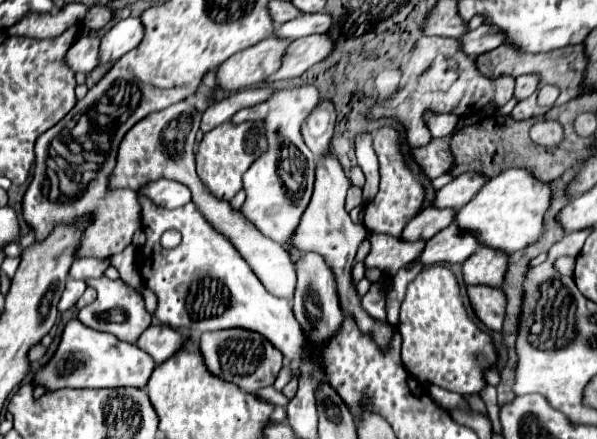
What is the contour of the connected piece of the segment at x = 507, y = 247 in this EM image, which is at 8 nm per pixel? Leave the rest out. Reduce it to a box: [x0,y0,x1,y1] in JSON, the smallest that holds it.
[457,167,551,253]

